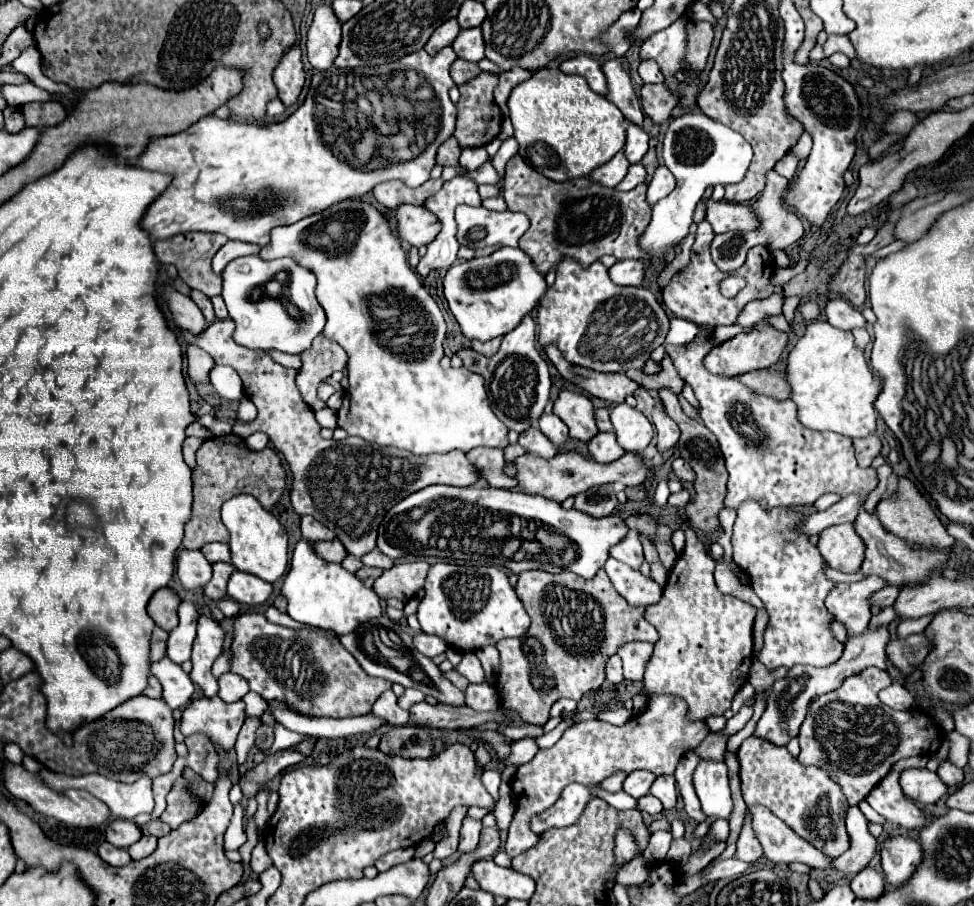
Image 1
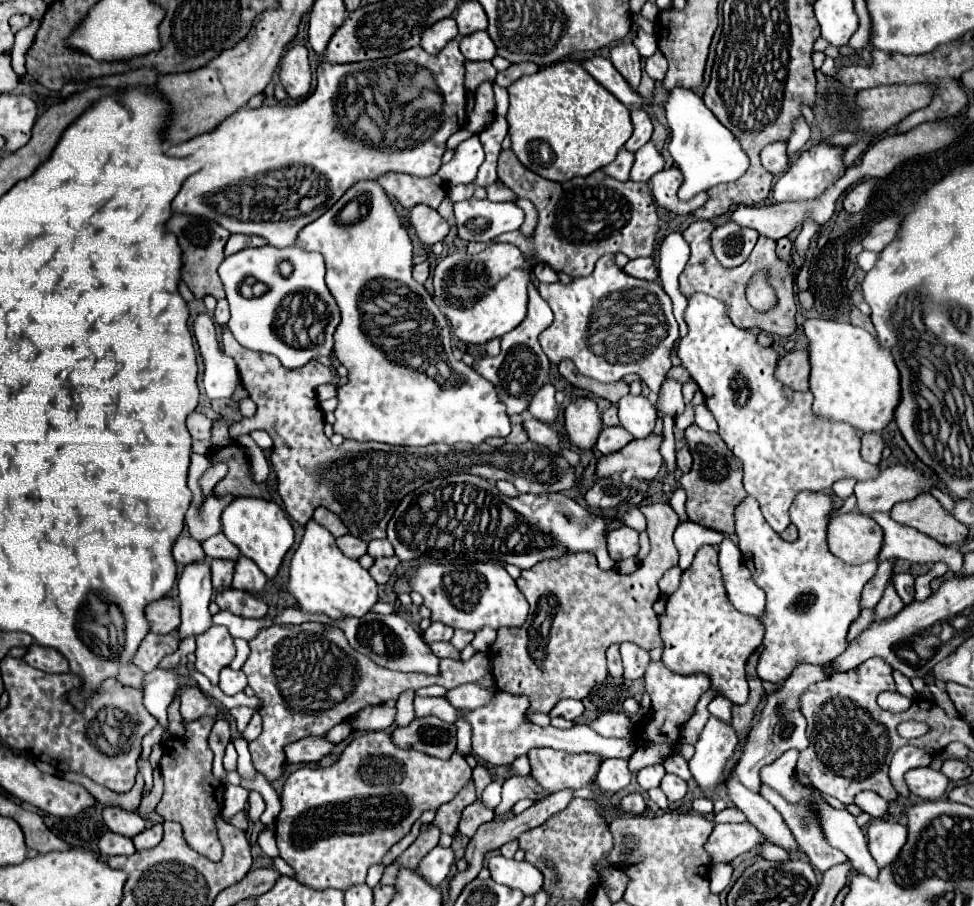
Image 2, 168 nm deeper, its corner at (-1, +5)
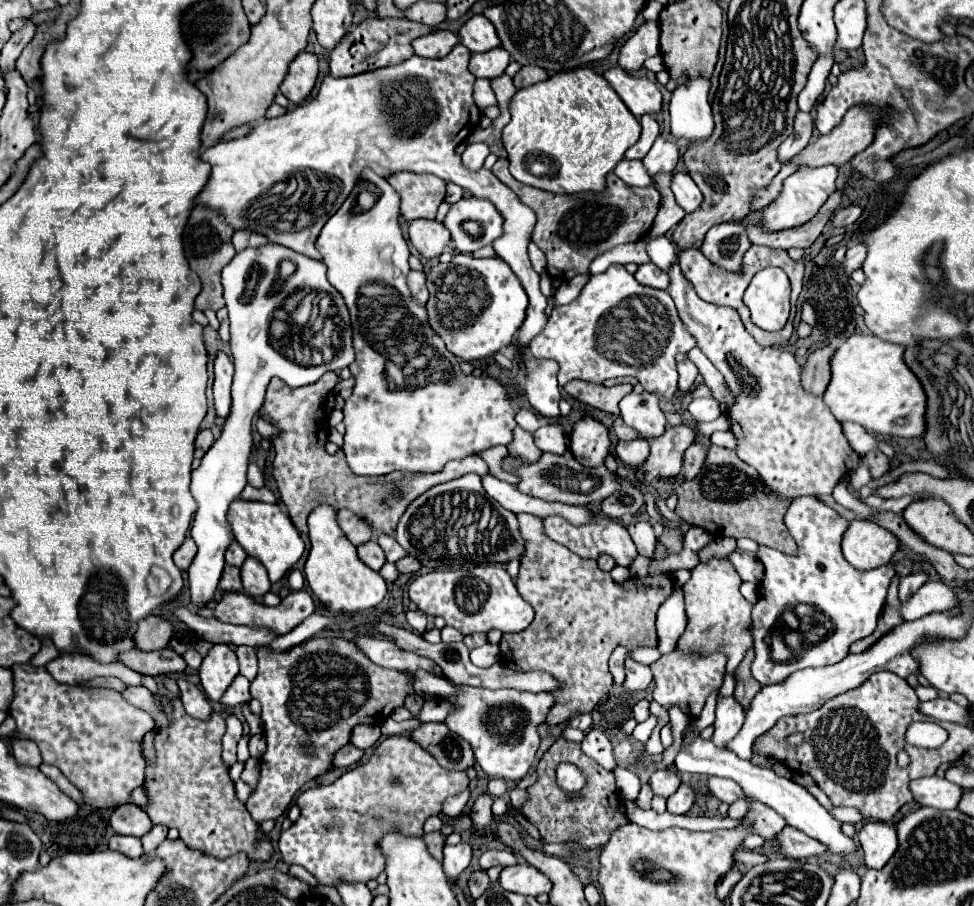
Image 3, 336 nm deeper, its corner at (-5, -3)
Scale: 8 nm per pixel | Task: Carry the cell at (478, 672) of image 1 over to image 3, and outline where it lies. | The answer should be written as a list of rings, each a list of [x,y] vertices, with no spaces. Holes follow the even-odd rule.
[[[311,638],[299,646],[289,648],[287,652],[271,652],[267,648],[257,650],[259,656],[259,672],[251,682],[251,696],[261,702],[261,720],[263,720],[263,736],[267,740],[267,752],[259,760],[259,782],[251,792],[247,804],[249,814],[255,822],[263,822],[267,818],[283,816],[293,796],[301,790],[301,786],[317,776],[323,776],[333,766],[333,754],[337,748],[349,742],[351,730],[357,724],[381,724],[383,718],[403,706],[407,694],[413,692],[413,678],[373,664],[353,642],[343,638]]]

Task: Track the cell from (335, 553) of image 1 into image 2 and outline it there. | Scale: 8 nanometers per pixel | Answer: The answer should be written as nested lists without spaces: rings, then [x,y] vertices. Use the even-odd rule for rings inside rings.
[[[345,534],[345,536],[339,536],[337,538],[337,546],[339,550],[347,556],[347,558],[359,558],[367,552],[367,544],[351,534]]]

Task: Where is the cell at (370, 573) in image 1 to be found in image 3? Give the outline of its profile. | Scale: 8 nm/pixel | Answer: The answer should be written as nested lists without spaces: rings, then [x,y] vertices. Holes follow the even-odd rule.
[[[405,556],[397,562],[397,568],[401,574],[409,574],[409,572],[419,572],[421,570],[421,562],[417,562],[413,556]]]

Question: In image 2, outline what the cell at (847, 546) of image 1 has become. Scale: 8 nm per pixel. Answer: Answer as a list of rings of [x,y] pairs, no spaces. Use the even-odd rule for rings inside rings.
[[[849,512],[829,520],[827,542],[831,554],[845,564],[857,566],[877,560],[883,546],[883,530],[871,516]]]

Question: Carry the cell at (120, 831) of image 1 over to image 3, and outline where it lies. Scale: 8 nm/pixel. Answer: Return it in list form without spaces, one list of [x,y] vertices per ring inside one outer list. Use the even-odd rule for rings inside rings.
[[[125,804],[115,808],[115,812],[111,814],[111,826],[117,834],[127,834],[127,836],[145,836],[153,824],[149,820],[149,816],[135,804]]]

